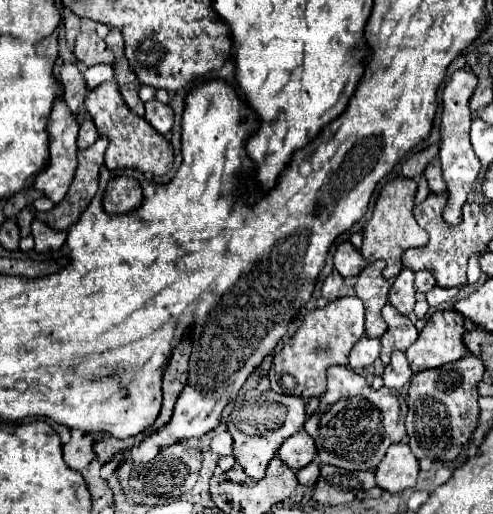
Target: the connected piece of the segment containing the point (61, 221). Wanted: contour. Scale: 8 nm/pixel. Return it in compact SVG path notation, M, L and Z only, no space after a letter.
M100 136L86 150L78 150L78 168L66 198L48 212L36 212L38 220L54 230L68 230L80 218L98 190L98 170L104 164L106 146L108 138Z

